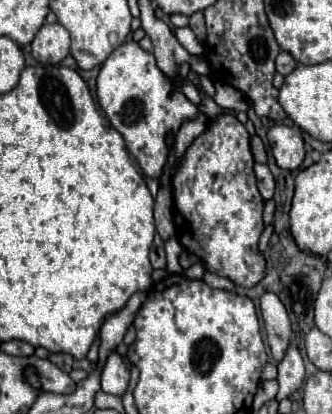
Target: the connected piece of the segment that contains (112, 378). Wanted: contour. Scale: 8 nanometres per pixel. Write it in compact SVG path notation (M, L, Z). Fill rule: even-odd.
M113 352L107 358L107 364L103 368L101 376L101 390L107 394L123 396L129 386L129 360L125 356L119 356Z

